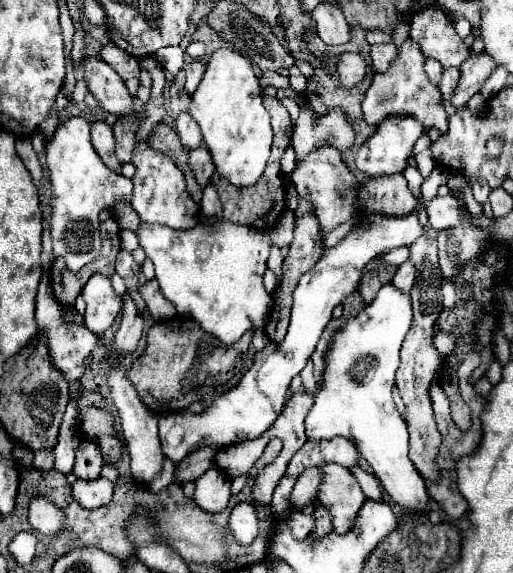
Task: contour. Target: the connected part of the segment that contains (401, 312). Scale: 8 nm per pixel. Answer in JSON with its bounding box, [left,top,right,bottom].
[306,285,430,515]

